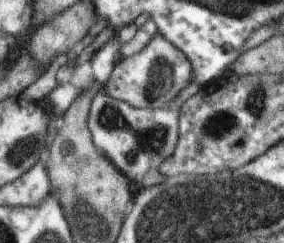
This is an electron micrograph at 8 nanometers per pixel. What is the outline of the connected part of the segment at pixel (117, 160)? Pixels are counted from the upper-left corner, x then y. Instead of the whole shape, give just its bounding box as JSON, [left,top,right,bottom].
[87,82,200,182]

